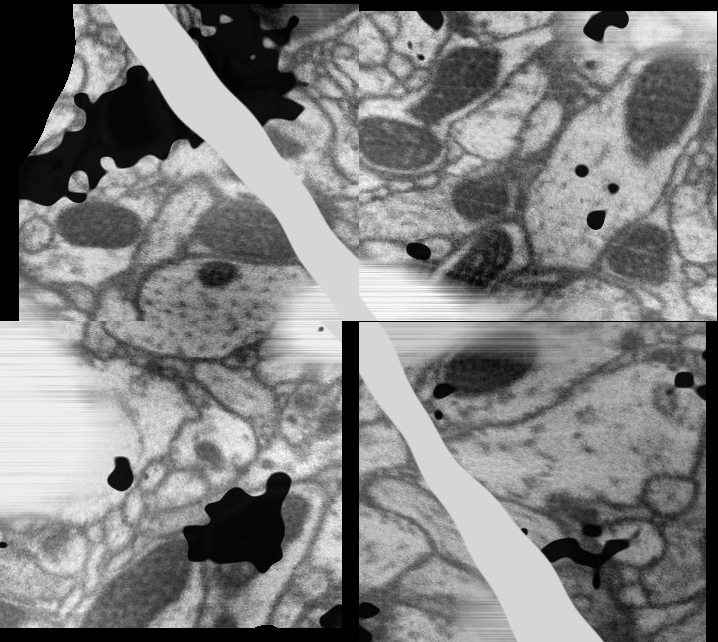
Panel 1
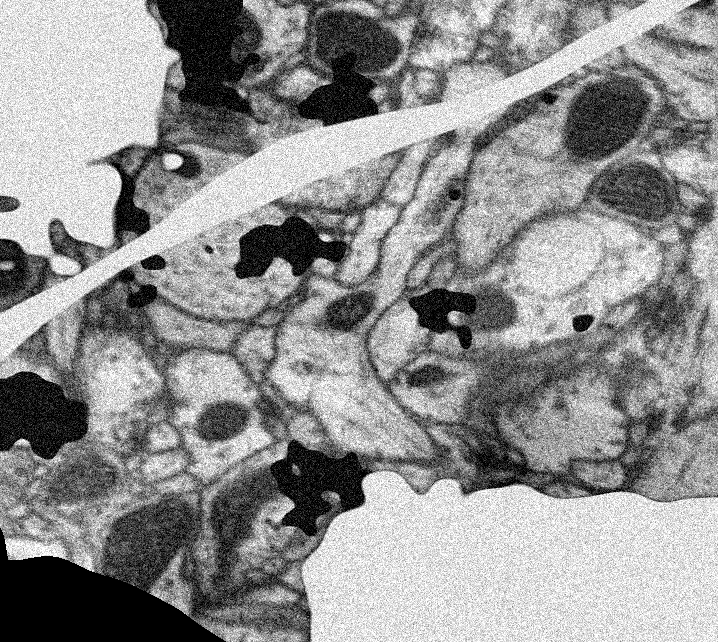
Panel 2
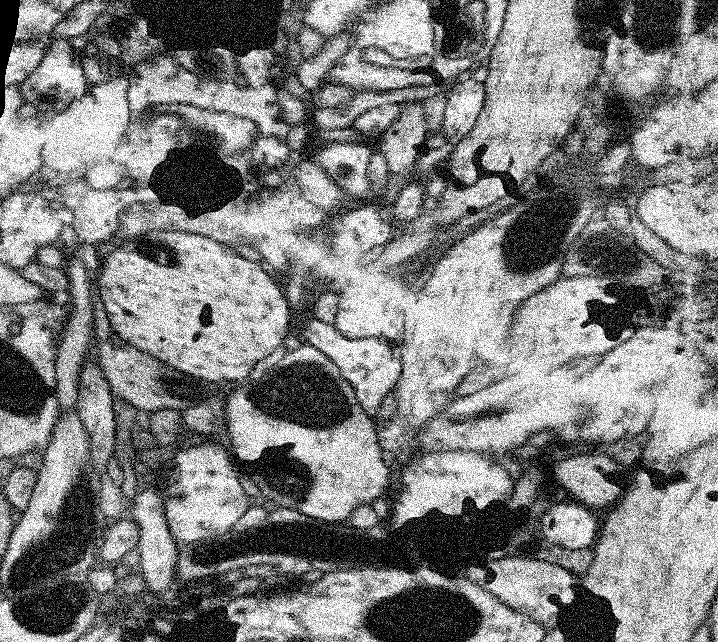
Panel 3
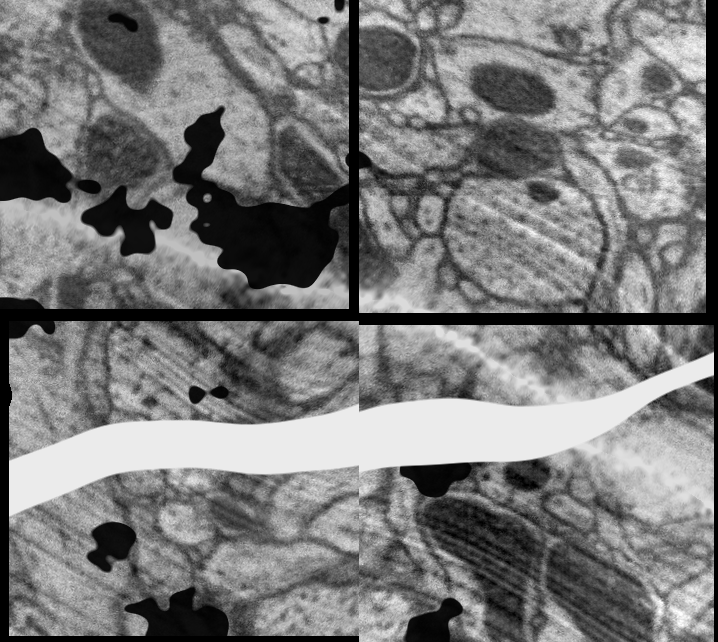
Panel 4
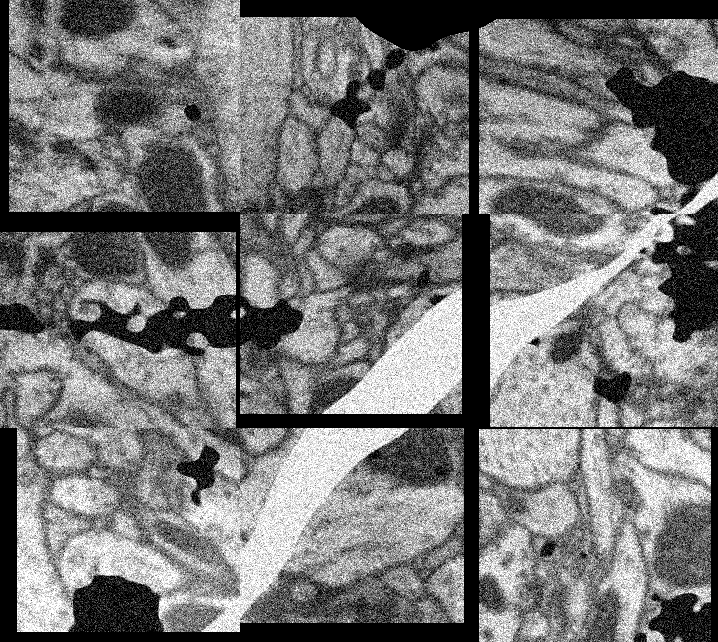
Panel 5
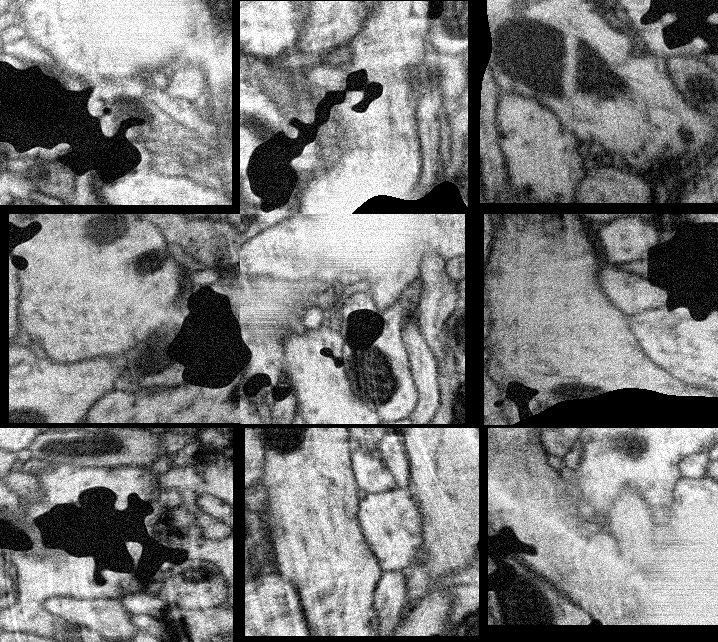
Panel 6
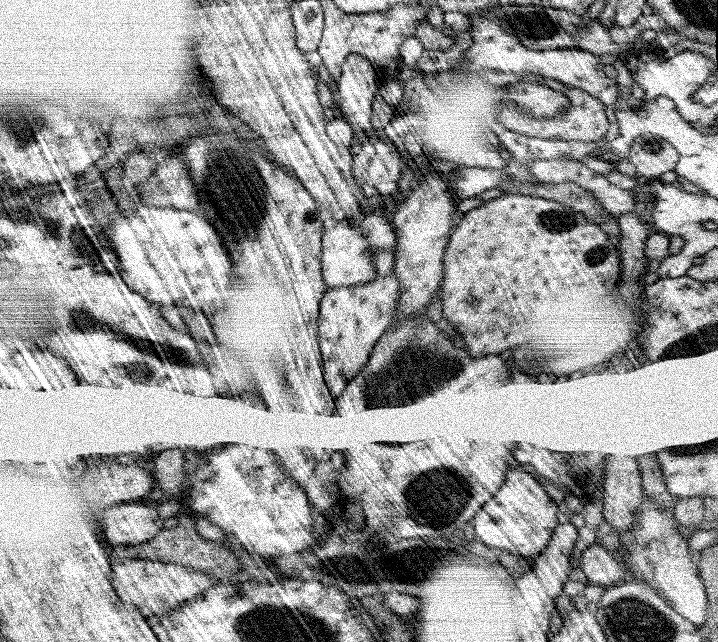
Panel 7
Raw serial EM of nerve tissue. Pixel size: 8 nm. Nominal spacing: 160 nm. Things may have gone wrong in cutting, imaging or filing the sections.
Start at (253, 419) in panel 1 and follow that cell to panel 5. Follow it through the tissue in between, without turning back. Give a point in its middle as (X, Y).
(559, 508)

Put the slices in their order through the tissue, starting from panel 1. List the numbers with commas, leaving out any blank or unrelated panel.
1, 4, 2, 5, 3, 7, 6

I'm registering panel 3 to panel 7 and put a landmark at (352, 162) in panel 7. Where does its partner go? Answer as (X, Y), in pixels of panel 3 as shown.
(395, 238)

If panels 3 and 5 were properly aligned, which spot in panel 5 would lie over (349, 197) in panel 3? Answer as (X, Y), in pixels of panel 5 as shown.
(353, 214)

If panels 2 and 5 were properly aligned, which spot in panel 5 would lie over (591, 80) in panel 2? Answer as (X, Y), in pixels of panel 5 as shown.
(196, 131)

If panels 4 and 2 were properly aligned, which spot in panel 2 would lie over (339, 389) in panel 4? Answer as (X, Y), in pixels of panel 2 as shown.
(386, 404)

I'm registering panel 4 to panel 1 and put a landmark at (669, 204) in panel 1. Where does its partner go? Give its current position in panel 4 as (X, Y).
(92, 92)

